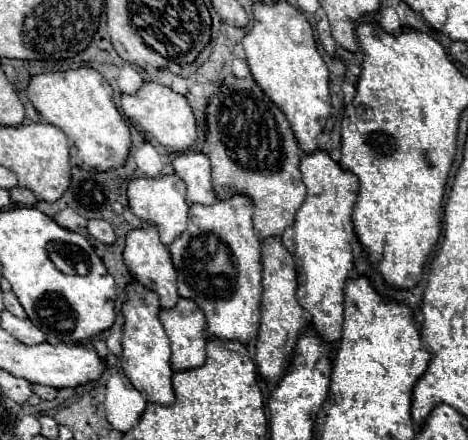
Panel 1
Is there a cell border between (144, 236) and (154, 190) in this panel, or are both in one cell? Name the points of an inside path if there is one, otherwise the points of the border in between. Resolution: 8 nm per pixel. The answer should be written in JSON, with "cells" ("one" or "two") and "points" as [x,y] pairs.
{"cells":"two","points":[[145,223],[156,225],[159,230],[159,237],[161,238],[161,241],[166,246],[168,246]]}

